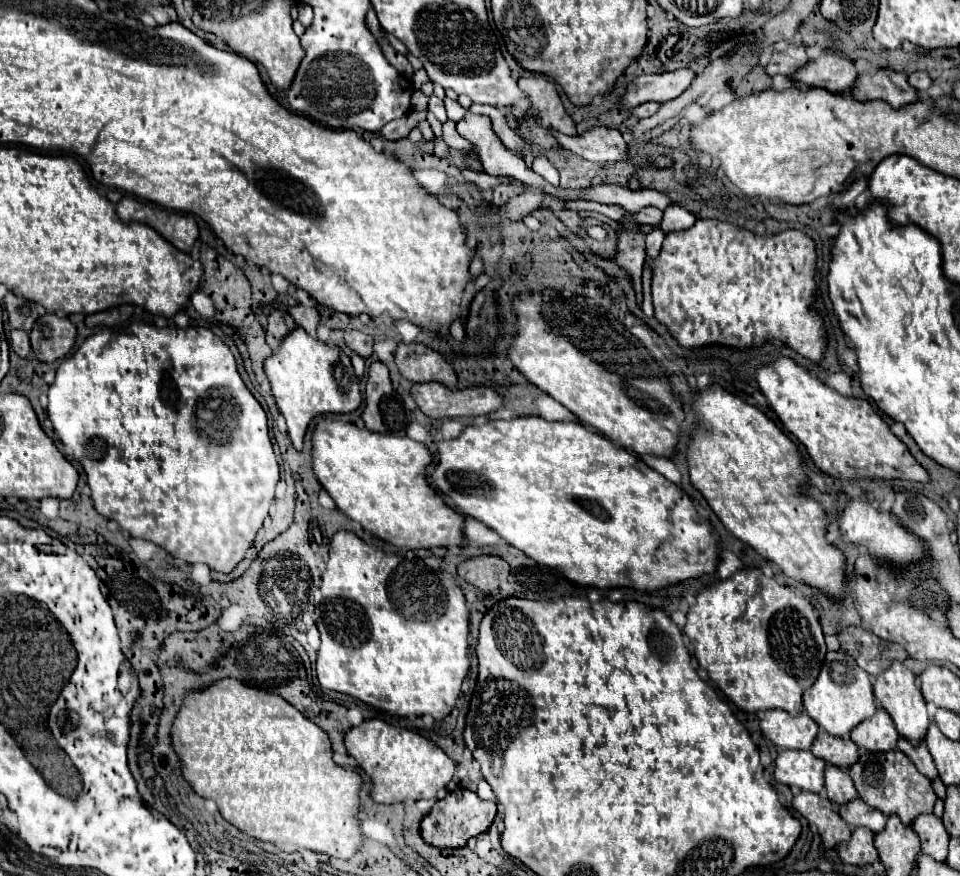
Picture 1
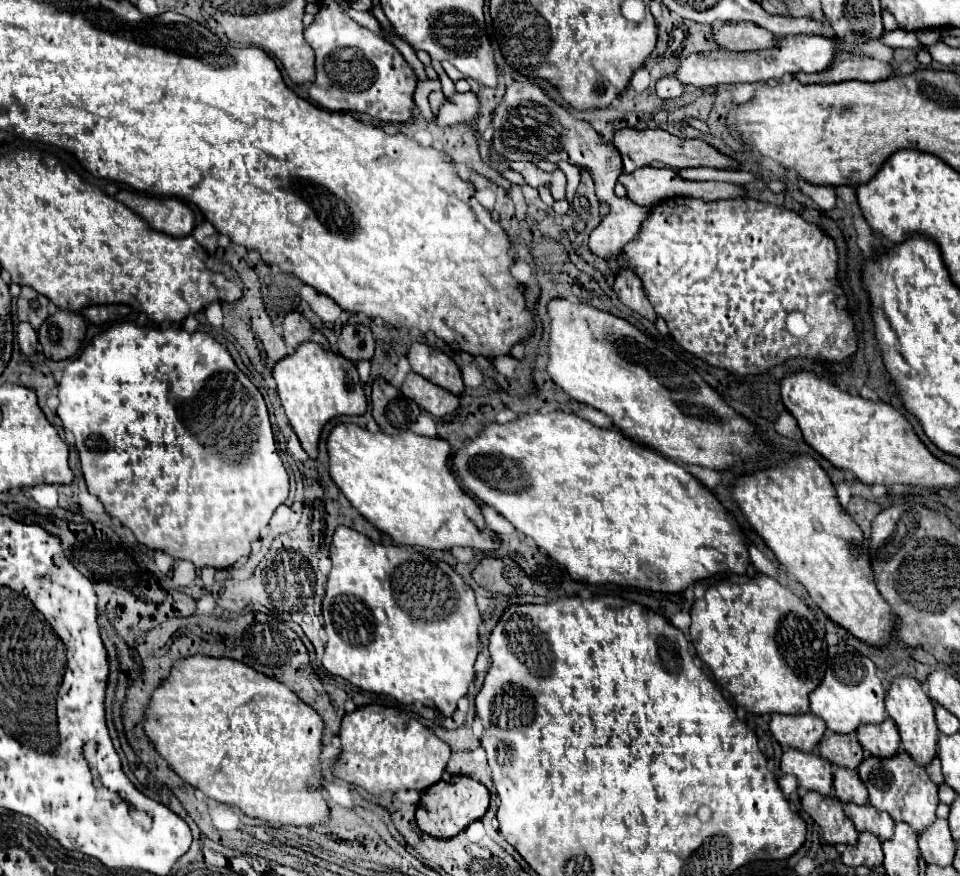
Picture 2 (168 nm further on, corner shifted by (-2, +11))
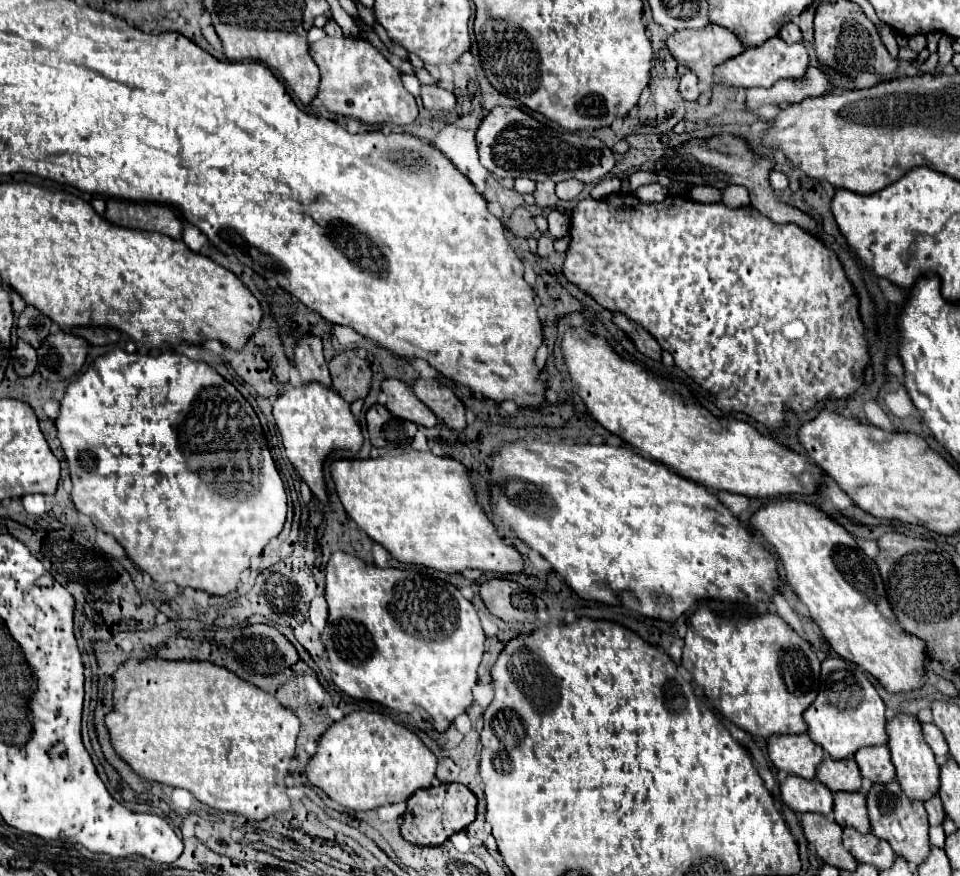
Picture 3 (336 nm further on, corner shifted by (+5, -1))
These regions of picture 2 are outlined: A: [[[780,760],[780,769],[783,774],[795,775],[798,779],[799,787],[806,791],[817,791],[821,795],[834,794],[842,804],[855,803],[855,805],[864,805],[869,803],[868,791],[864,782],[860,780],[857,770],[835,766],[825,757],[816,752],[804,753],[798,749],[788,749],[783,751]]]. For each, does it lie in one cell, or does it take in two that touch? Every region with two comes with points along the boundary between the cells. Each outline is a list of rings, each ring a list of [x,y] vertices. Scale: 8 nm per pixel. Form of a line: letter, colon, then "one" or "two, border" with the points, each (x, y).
A: two, border (835, 766), (832, 771), (833, 793)

